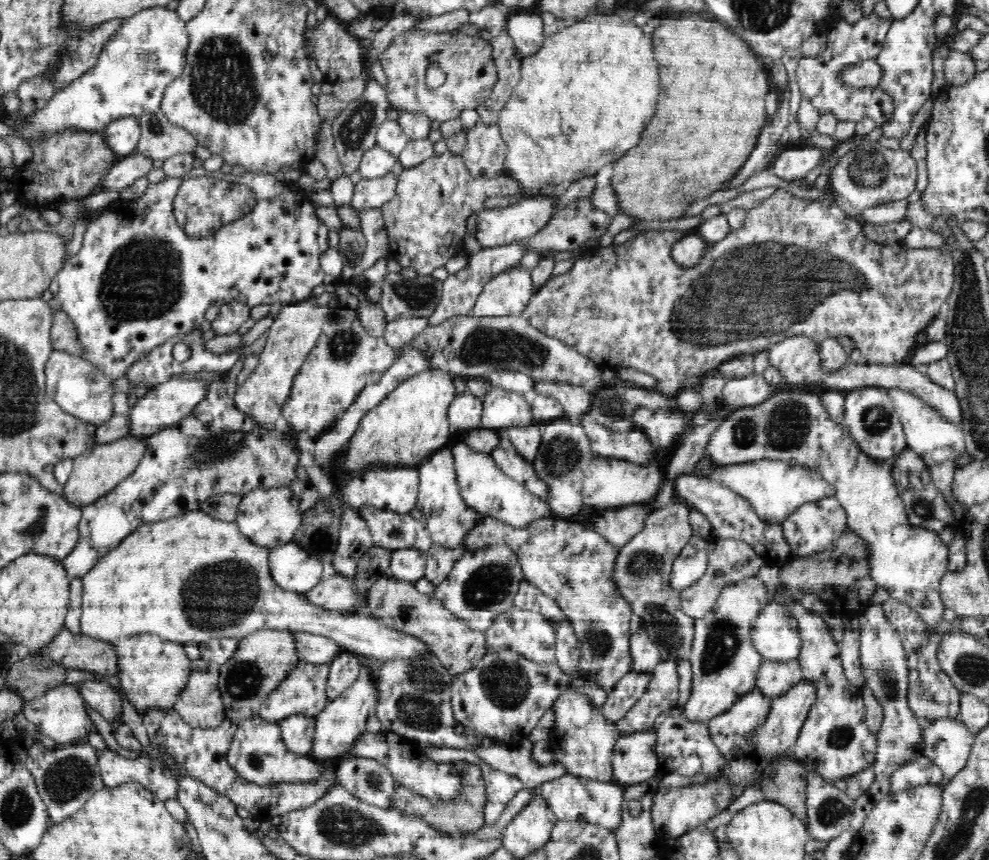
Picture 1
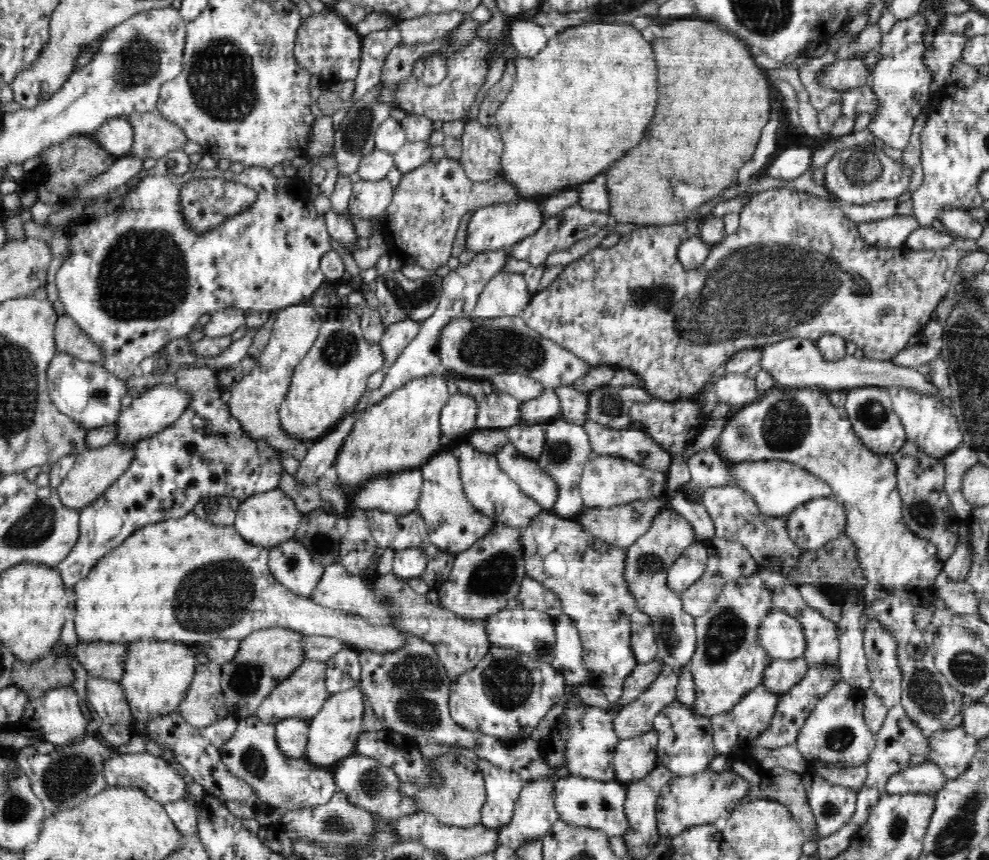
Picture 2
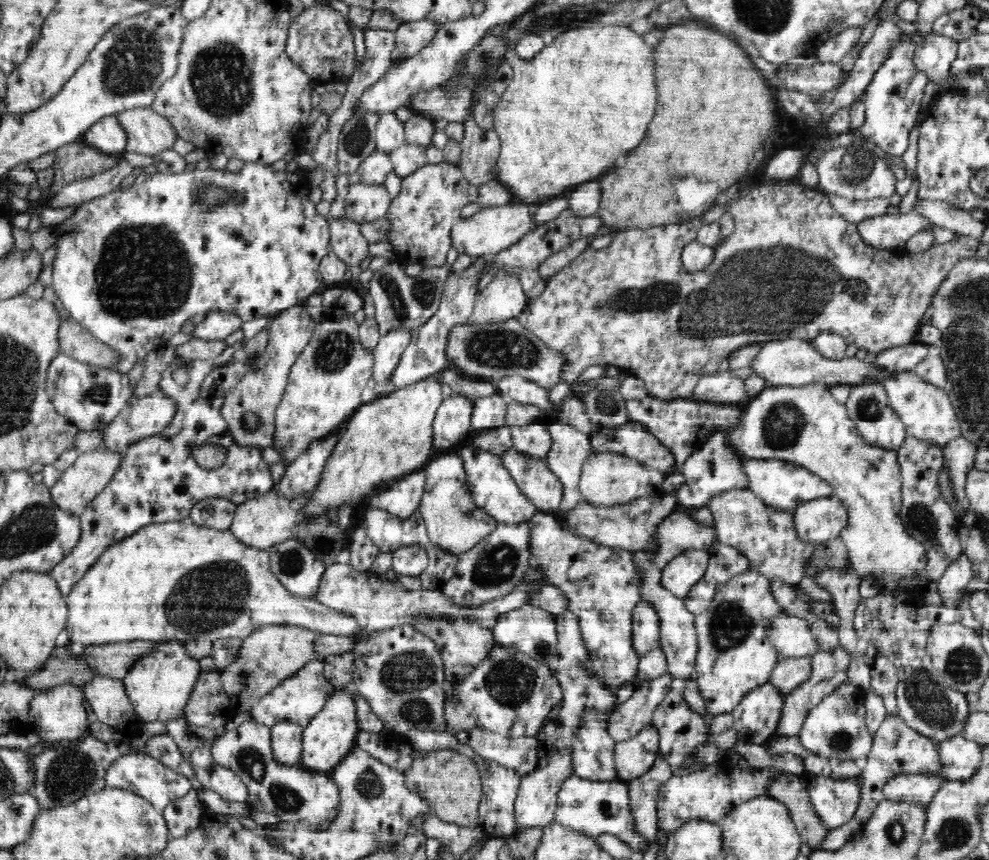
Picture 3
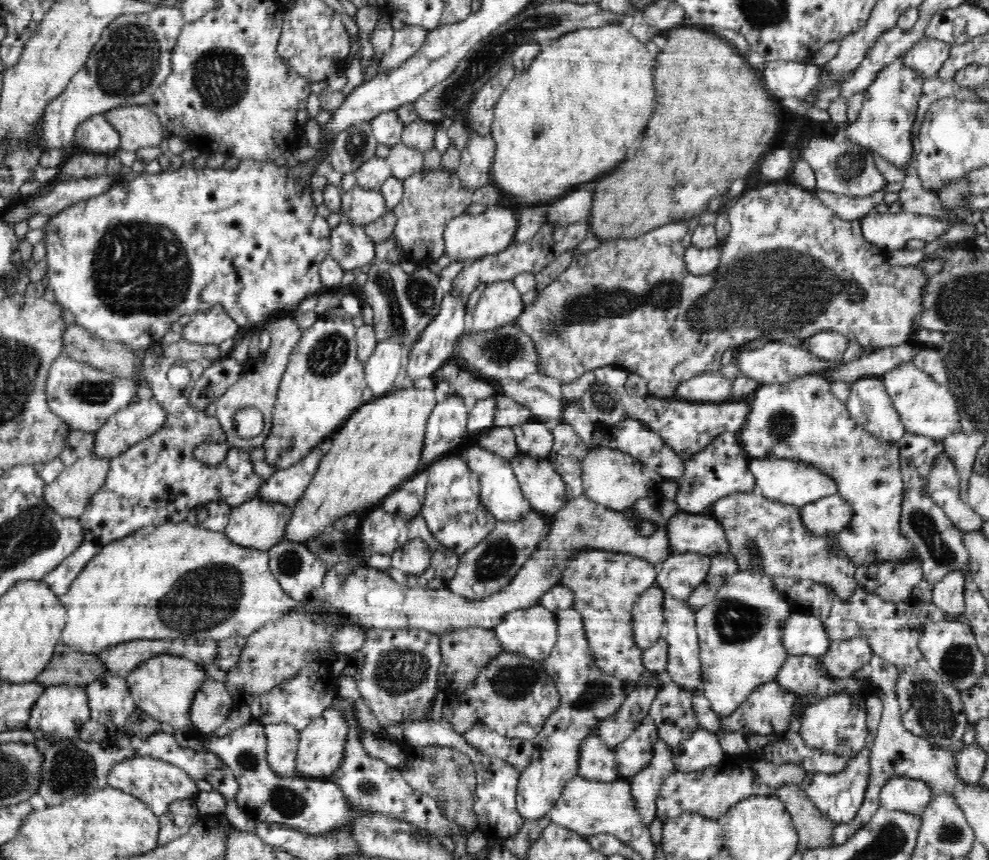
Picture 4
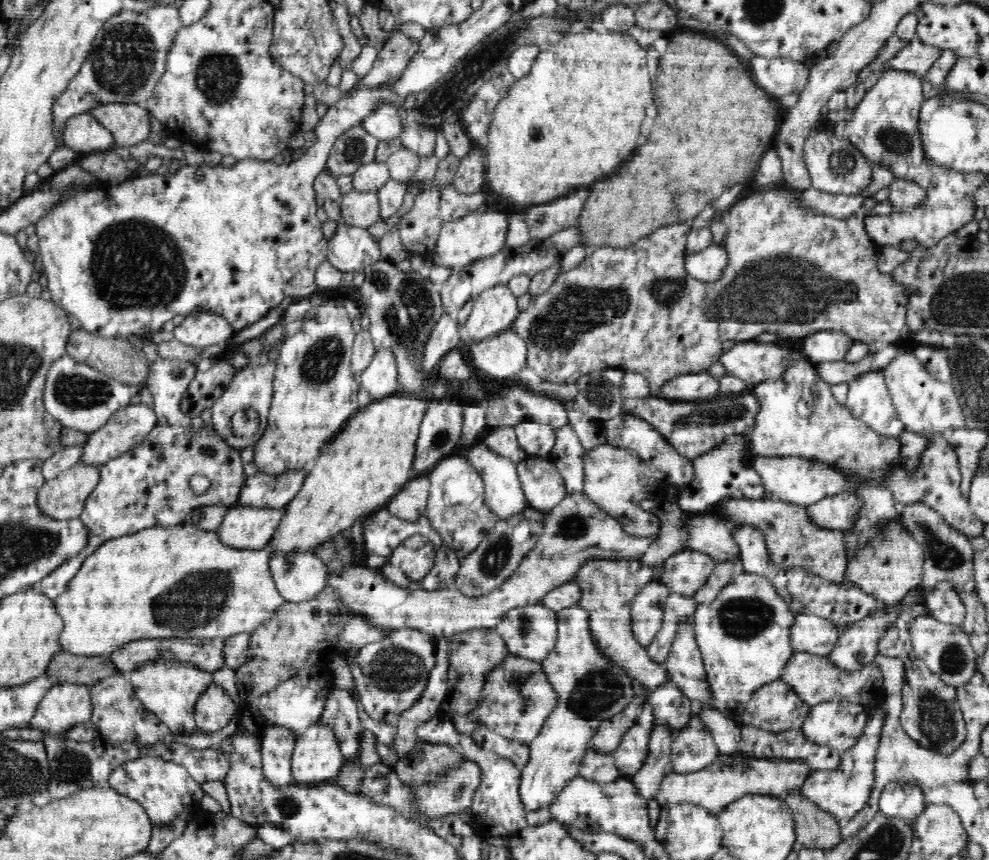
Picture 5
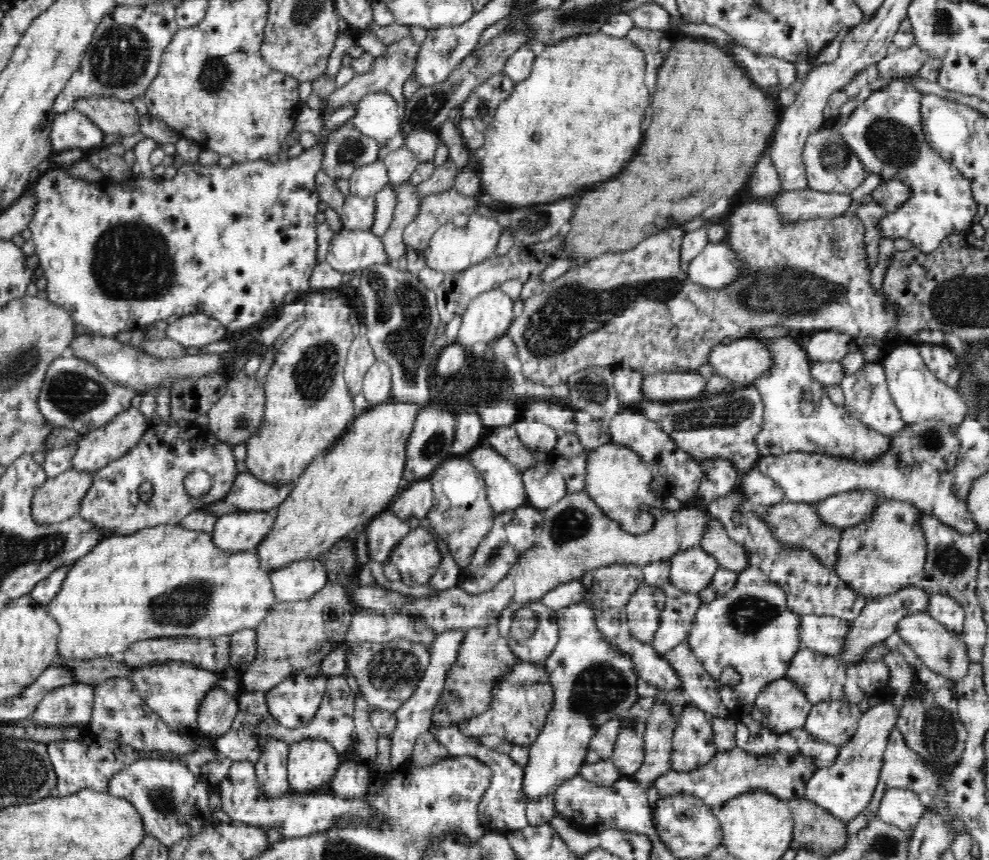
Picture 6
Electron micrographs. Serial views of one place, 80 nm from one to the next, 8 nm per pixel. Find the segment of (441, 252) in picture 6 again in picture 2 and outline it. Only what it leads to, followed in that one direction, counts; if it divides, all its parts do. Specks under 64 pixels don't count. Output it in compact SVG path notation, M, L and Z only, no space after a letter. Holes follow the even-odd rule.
M515 199L513 202L506 202L504 205L490 205L475 210L466 226L465 248L478 252L494 252L494 250L507 250L516 243L527 238L534 232L538 232L542 226L542 210L536 202L522 202Z

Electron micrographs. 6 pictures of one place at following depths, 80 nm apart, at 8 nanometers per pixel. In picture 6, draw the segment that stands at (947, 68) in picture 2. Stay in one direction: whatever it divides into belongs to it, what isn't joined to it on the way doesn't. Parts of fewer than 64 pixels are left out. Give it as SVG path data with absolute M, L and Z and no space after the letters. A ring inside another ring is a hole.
M914 43L908 48L893 48L877 62L877 68L882 78L914 76L928 59L929 54Z

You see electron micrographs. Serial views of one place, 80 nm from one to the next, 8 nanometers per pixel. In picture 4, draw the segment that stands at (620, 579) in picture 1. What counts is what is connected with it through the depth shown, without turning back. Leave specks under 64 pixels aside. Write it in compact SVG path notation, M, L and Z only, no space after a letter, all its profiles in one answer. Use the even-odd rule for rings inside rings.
M679 512L665 525L669 554L696 552L712 556L729 552L724 527L714 516ZM664 597L661 600L661 610L664 614L666 629L663 632L665 644L668 647L666 675L679 687L688 691L696 692L701 686L699 640L695 627L695 612L688 606L686 601L675 597Z

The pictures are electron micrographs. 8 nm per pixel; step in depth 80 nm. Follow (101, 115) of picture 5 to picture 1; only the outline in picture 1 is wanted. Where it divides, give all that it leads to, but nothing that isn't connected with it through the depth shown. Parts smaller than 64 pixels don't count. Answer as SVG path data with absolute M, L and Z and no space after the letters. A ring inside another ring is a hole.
M161 109L137 118L140 138L136 152L153 160L166 160L182 153L194 154L196 137L186 129L172 124Z

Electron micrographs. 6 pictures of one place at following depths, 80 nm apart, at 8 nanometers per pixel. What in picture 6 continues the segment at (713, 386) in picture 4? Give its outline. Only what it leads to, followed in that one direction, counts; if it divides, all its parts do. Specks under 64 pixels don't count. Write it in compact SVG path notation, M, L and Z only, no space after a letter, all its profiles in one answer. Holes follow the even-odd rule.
M697 372L643 375L641 394L645 400L668 402L704 398L706 381Z

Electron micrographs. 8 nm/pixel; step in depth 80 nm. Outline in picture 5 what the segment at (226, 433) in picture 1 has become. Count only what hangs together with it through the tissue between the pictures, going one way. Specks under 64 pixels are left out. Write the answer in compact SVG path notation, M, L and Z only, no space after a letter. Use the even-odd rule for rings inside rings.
M146 340L143 344L144 355L148 357L148 380L146 380L147 388L151 394L154 394L154 406L156 419L156 428L148 434L144 442L135 444L132 449L129 449L123 456L117 457L115 460L110 460L107 464L100 467L99 484L88 496L84 510L79 518L84 522L84 526L88 527L88 544L84 546L84 550L79 552L77 556L66 560L60 564L51 574L45 576L37 585L39 592L47 596L50 600L55 600L67 590L68 583L75 577L76 572L84 564L84 560L88 556L92 556L94 551L107 540L118 538L119 536L131 535L132 533L144 530L144 528L174 526L184 522L190 517L192 512L200 507L208 507L213 505L225 505L226 507L234 506L240 498L240 492L247 484L246 474L244 473L244 465L242 465L242 457L240 450L229 446L223 439L214 431L212 422L202 422L202 418L190 418L180 410L180 397L186 390L186 384L182 382L183 376L186 378L187 372L196 374L196 363L193 361L184 361L176 358L158 358L156 352L156 344L152 340ZM194 475L204 475L210 479L212 483L209 490L202 495L195 496L190 488L190 478Z

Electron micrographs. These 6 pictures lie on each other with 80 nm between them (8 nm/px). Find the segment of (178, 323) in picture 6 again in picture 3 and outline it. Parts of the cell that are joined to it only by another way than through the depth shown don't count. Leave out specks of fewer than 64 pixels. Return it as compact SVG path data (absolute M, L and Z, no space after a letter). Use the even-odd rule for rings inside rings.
M210 311L192 330L192 338L198 340L225 340L241 328L243 321L234 313Z

